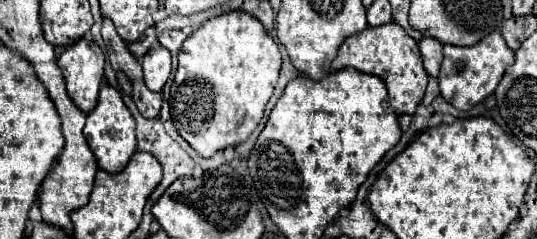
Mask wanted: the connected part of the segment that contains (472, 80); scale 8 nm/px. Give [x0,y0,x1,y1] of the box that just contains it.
[437,31,515,111]

